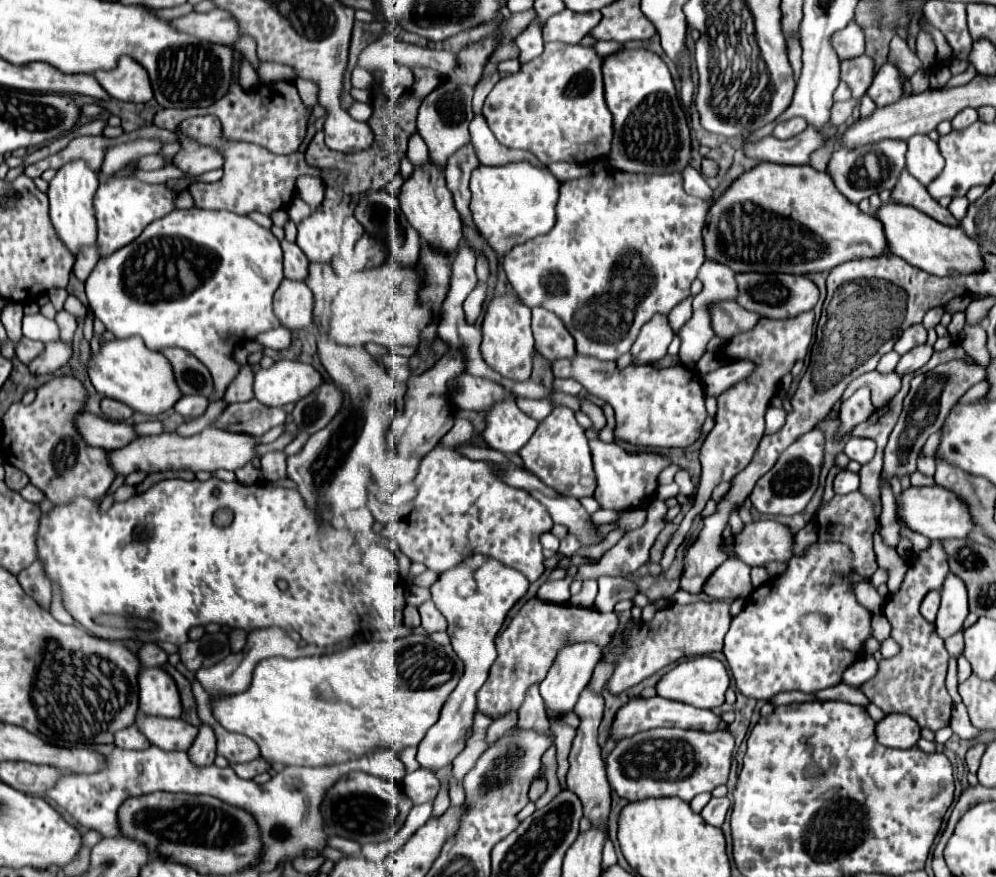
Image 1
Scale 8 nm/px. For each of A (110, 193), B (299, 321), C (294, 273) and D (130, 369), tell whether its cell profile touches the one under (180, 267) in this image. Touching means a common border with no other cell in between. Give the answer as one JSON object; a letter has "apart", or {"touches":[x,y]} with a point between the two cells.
{"A":{"touches":[127,243]},"B":{"touches":[272,304]},"C":{"touches":[281,259]},"D":{"touches":[141,340]}}

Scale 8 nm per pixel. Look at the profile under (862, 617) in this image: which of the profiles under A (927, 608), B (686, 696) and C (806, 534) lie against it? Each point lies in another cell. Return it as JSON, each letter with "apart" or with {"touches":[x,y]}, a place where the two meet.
{"A":"apart","B":{"touches":[730,675]},"C":{"touches":[805,549]}}

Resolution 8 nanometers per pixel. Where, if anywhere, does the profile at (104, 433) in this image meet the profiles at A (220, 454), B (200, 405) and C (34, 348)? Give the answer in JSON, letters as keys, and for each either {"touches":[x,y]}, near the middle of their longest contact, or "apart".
{"A":{"touches":[124,445]},"B":"apart","C":"apart"}

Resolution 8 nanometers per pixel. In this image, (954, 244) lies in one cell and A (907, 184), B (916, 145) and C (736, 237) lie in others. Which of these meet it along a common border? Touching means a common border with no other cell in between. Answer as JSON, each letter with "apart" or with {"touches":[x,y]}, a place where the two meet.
{"A":{"touches":[924,213]},"B":"apart","C":{"touches":[883,231]}}

